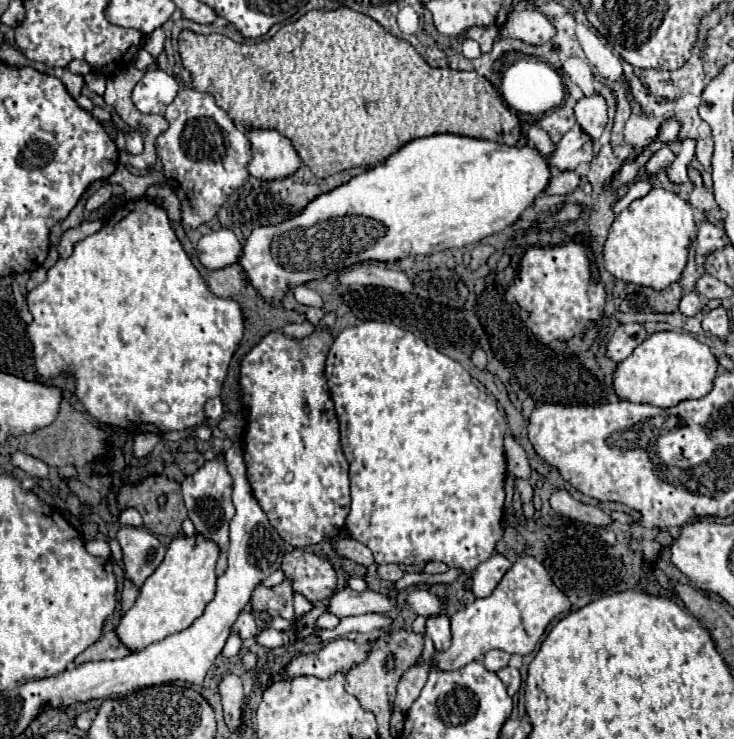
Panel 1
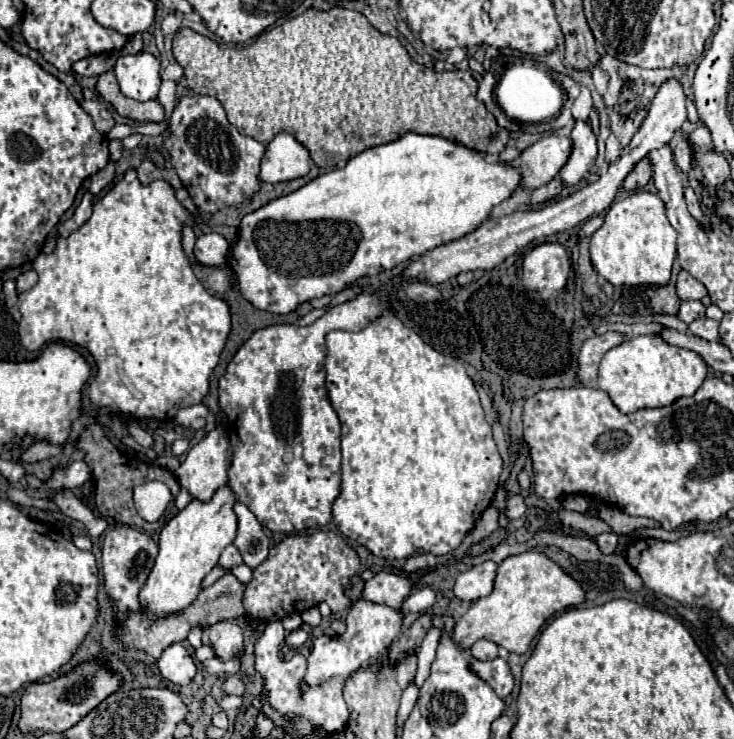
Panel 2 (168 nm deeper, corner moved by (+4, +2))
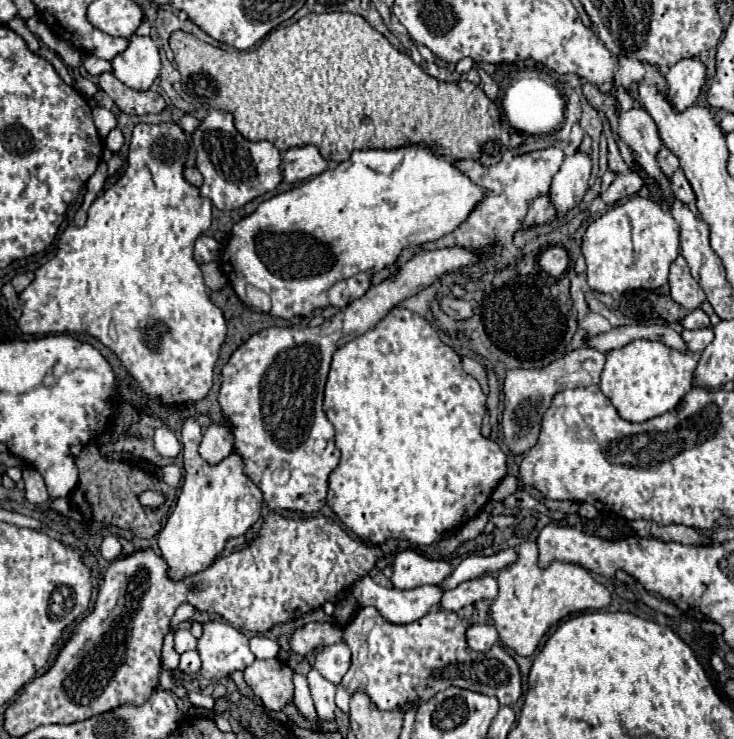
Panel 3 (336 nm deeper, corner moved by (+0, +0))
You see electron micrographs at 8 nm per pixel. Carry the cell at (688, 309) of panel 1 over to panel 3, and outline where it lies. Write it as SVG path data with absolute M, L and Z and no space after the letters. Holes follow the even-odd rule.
M696 308L696 310L692 310L692 312L682 320L682 326L684 326L686 330L708 328L708 326L710 326L710 318L708 318L700 308Z

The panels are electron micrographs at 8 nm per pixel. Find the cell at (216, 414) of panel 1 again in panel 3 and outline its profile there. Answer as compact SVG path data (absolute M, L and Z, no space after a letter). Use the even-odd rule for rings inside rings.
M186 420L182 426L184 480L178 494L178 504L158 534L158 548L162 558L168 562L170 578L174 580L206 570L224 550L226 540L246 534L246 530L260 518L262 510L260 488L244 474L244 460L240 454L234 464L208 464L198 454L200 438L200 426Z

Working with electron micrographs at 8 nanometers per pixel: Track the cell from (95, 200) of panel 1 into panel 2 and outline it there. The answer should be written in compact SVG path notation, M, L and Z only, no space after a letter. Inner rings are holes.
M110 162L104 170L100 170L98 174L92 176L92 184L90 184L90 192L96 196L102 188L106 188L114 178L114 162Z

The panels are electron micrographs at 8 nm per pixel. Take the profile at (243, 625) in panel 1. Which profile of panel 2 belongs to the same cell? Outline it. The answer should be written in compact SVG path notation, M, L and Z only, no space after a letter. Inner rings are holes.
M222 620L222 622L216 622L208 628L204 628L202 642L212 644L220 660L230 660L232 656L242 658L242 654L244 654L242 628L232 620Z

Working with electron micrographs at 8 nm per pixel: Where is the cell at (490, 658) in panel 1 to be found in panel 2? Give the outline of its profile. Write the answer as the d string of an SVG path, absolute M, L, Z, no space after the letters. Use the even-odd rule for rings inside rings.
M478 640L472 646L472 656L476 660L494 660L498 656L498 644L488 642L488 640Z

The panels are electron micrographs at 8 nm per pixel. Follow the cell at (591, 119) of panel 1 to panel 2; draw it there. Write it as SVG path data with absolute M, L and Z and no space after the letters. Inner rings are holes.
M576 120L570 138L574 150L566 166L560 170L560 178L566 184L578 184L596 162L596 136L588 120Z

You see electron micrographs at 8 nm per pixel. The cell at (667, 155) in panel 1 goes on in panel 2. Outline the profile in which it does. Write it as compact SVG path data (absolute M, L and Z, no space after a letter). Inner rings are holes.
M644 158L644 160L640 160L640 162L634 166L634 170L626 176L626 180L624 180L622 186L624 186L626 190L644 188L650 178L652 178L652 160Z

